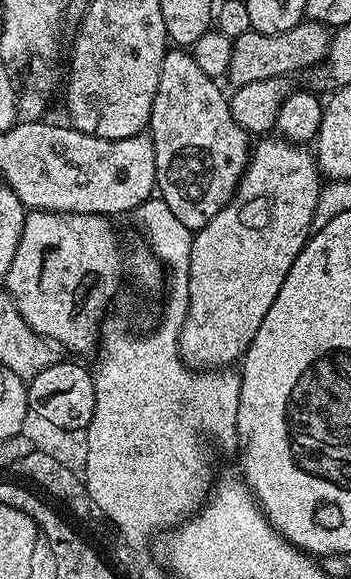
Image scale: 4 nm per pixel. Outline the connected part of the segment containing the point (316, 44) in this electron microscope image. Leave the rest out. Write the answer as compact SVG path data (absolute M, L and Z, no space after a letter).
M307 18L282 34L248 31L233 39L227 83L230 82L232 86L241 88L250 82L262 82L262 78L295 77L295 72L304 72L315 64L316 67L323 65L328 58L328 47L331 41L332 32L326 25Z

